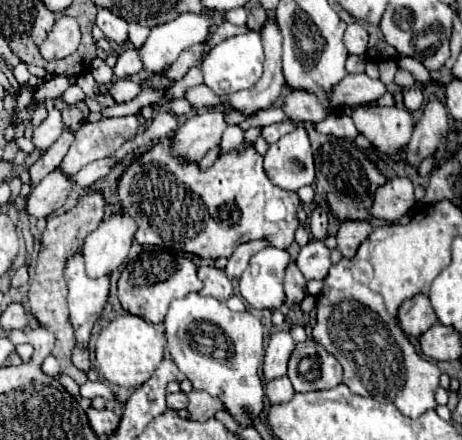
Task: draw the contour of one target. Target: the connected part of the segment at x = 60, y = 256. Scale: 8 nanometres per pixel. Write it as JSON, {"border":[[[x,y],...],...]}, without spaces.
{"border":[[[99,191],[85,193],[73,209],[69,209],[63,217],[47,217],[47,229],[41,237],[41,251],[39,251],[39,263],[35,269],[35,279],[29,289],[29,309],[37,317],[37,321],[47,327],[49,331],[55,333],[57,343],[53,349],[53,357],[59,361],[61,371],[69,375],[77,385],[83,385],[87,381],[87,375],[81,373],[73,363],[71,363],[71,349],[73,349],[73,327],[69,321],[69,309],[67,309],[67,281],[65,281],[65,265],[67,259],[73,257],[75,253],[81,253],[85,237],[93,233],[99,223],[103,221],[105,215],[105,199]]]}

